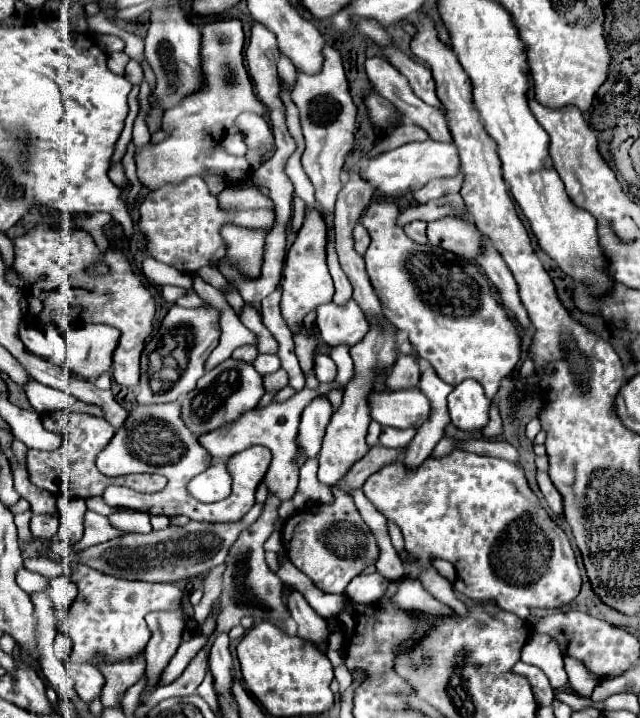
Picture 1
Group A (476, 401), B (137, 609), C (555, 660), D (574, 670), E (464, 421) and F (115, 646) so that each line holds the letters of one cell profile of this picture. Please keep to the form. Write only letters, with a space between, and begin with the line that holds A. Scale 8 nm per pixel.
A E
B F
C
D

